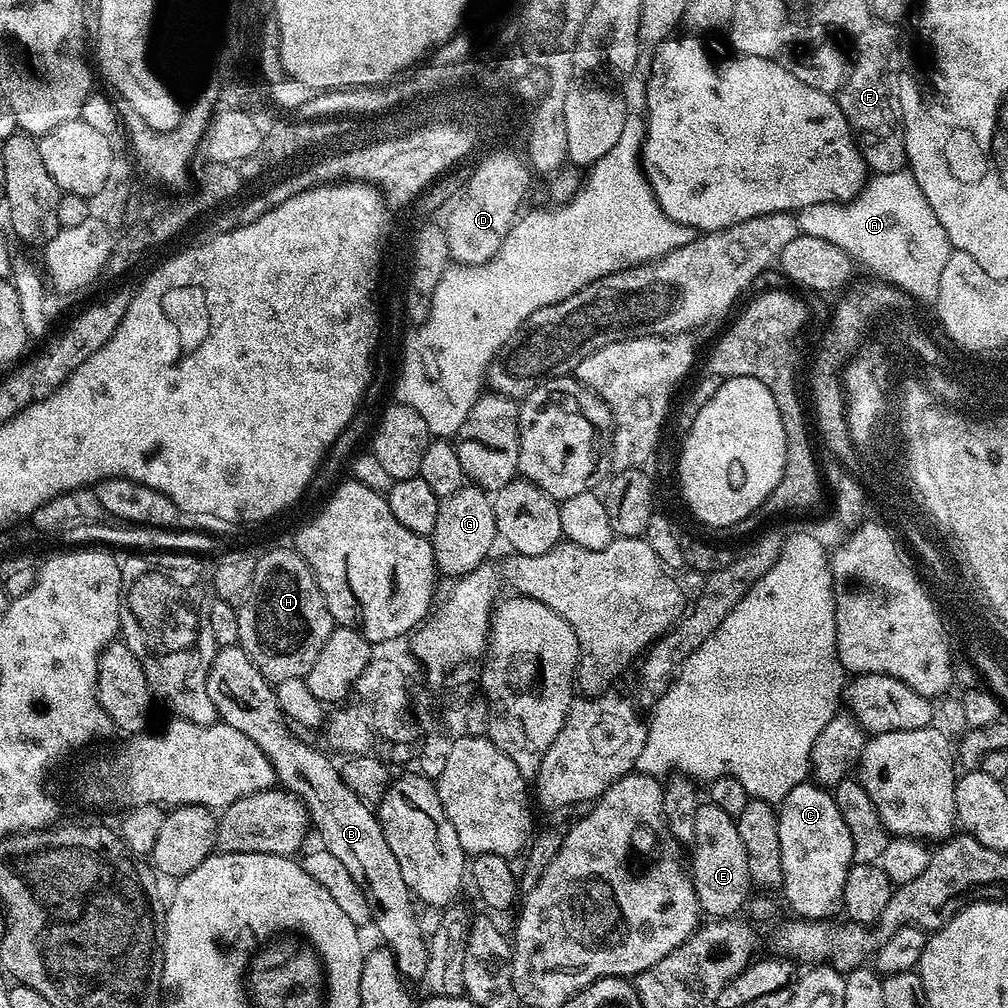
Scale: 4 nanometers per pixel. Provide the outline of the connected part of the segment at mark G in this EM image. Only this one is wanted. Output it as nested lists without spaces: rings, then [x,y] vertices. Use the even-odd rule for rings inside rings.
[[[465,486],[459,492],[455,492],[453,496],[443,497],[438,506],[438,522],[434,522],[434,530],[430,539],[436,567],[443,575],[445,572],[446,575],[452,576],[451,578],[459,578],[477,568],[479,564],[485,563],[489,559],[488,550],[492,543],[497,543],[498,540],[489,493],[485,492],[483,488]]]

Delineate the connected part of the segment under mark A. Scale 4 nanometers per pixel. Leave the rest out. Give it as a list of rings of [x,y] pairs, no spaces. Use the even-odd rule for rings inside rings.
[[[908,170],[873,175],[853,200],[839,204],[822,202],[799,209],[798,228],[810,238],[834,242],[834,246],[852,257],[857,265],[865,264],[870,271],[877,272],[876,276],[881,281],[887,282],[901,293],[909,292],[916,300],[928,302],[935,301],[938,286],[942,282],[942,270],[946,270],[946,258],[954,251],[942,222],[938,222],[938,214],[934,214],[930,202],[926,202],[926,194],[922,194],[922,186],[918,186]]]

